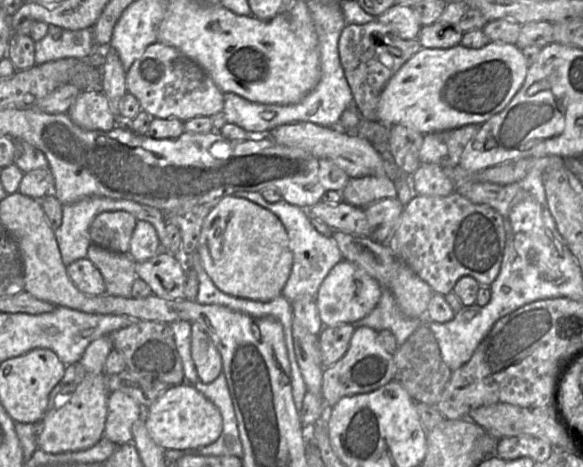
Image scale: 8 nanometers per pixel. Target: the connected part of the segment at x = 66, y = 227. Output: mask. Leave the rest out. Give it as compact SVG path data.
M107 197L85 198L73 204L63 205L62 224L55 230L55 238L65 267L68 267L76 260L87 258L88 248L92 243L89 227L98 214L109 211L126 211L132 214L137 221L142 220L151 223L155 227L160 241L163 241L166 237L166 221L164 213L157 208L141 205L131 200L124 199L115 200Z

